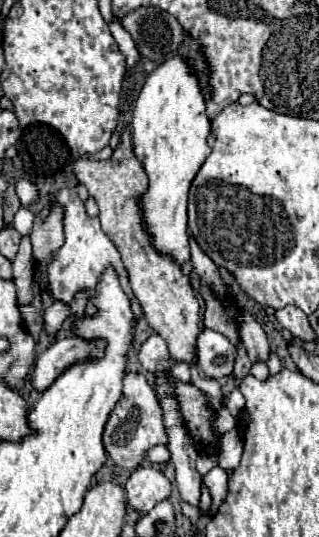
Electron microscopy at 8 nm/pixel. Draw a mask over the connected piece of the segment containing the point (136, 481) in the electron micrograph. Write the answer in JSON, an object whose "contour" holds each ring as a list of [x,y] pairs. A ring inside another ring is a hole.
{"contour":[[[138,466],[126,482],[126,500],[140,516],[170,496],[170,482],[152,466]]]}

